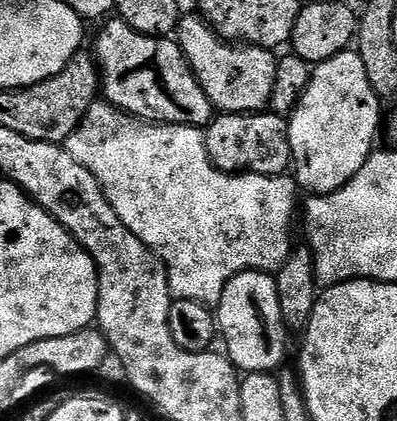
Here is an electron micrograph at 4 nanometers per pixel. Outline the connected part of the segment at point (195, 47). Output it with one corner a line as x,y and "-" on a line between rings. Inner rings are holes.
183,16
179,20
176,40
204,95
208,95
215,110
222,113
263,112
272,99
272,87
276,87
279,58
260,45
231,43
223,39
201,16
193,16

